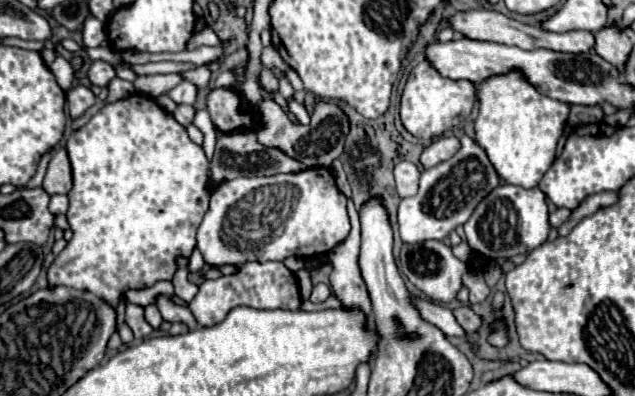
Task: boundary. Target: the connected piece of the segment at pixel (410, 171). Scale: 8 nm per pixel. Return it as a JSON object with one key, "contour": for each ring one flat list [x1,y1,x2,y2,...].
{"contour":[[401,162,395,166,395,182,397,182,397,192,401,198,405,196,415,196,417,194,417,184,419,184,419,170,411,162]]}

